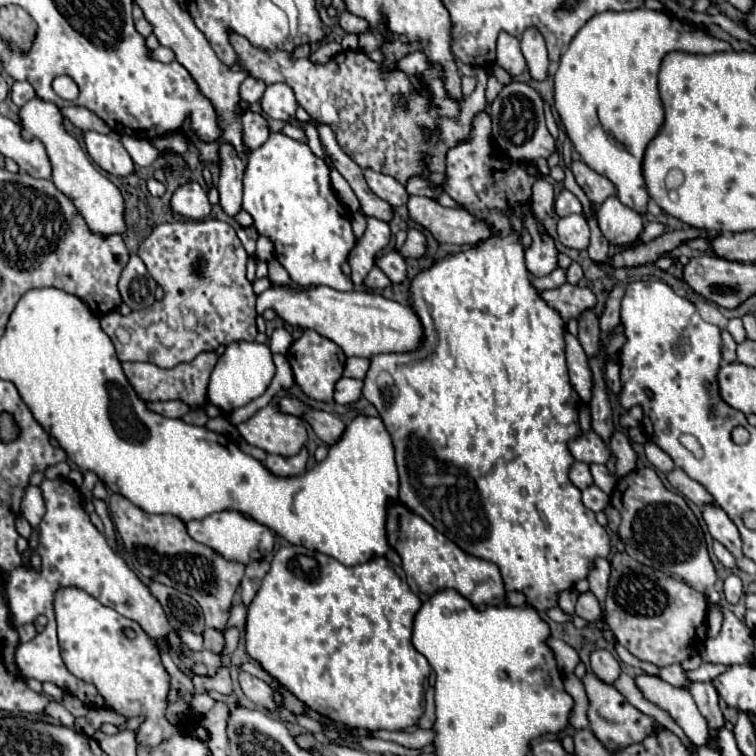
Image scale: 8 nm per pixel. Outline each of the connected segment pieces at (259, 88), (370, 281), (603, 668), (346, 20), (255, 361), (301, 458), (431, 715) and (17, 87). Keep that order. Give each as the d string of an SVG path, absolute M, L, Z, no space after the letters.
M247 77L243 83L241 83L241 99L243 101L247 101L249 105L251 103L257 103L259 99L261 99L261 95L263 95L263 91L265 91L265 83L261 83L259 79L253 79L253 77Z
M373 267L371 271L369 271L369 275L365 277L365 287L369 287L369 289L385 289L387 285L391 285L391 281L385 277L385 273L379 269L379 267Z
M595 649L591 653L591 671L605 683L613 683L619 673L621 667L617 663L617 659L607 651L607 649Z
M341 13L341 17L339 17L339 23L341 23L341 27L345 29L345 31L349 31L349 33L361 33L361 31L365 31L367 29L367 23L363 21L363 19L359 19L359 17L353 17L351 13Z
M231 343L225 353L219 357L211 381L209 381L209 403L221 409L223 413L231 413L249 401L261 397L269 387L275 375L275 365L271 359L271 351L261 343Z
M301 447L301 451L293 457L283 457L283 455L271 455L269 453L267 459L263 461L263 465L279 477L293 477L293 475L301 475L305 471L307 459L309 459L307 447Z
M433 687L427 689L425 699L427 699L427 707L425 707L425 715L419 719L419 727L433 727L435 723L435 701L433 701Z
M15 81L15 85L11 87L11 99L17 107L23 107L33 97L37 97L37 93L35 93L33 85L27 83L27 81Z

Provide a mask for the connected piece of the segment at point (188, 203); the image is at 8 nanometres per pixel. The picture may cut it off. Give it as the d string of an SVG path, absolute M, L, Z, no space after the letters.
M189 181L175 189L171 209L189 219L205 219L211 213L211 203L207 199L207 191L199 183Z

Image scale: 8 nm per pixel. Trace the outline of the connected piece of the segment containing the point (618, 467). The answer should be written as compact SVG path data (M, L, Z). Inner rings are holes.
M615 431L609 443L609 449L615 457L615 477L621 479L637 467L637 453L629 441L629 437L621 431Z

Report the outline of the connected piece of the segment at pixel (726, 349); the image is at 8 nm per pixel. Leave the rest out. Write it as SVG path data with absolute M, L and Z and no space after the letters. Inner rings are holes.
M727 329L721 331L721 337L723 337L723 359L725 361L735 361L735 349L737 349L737 343L735 339L731 337L731 333Z

